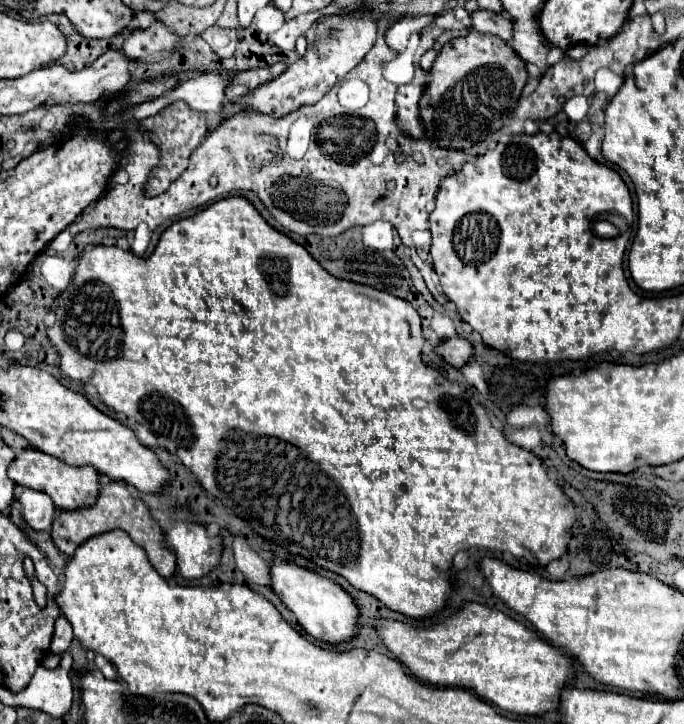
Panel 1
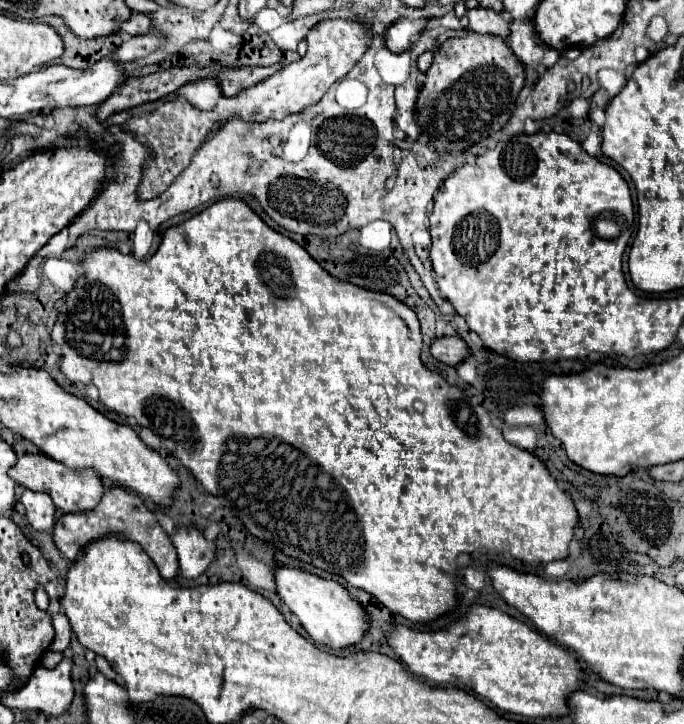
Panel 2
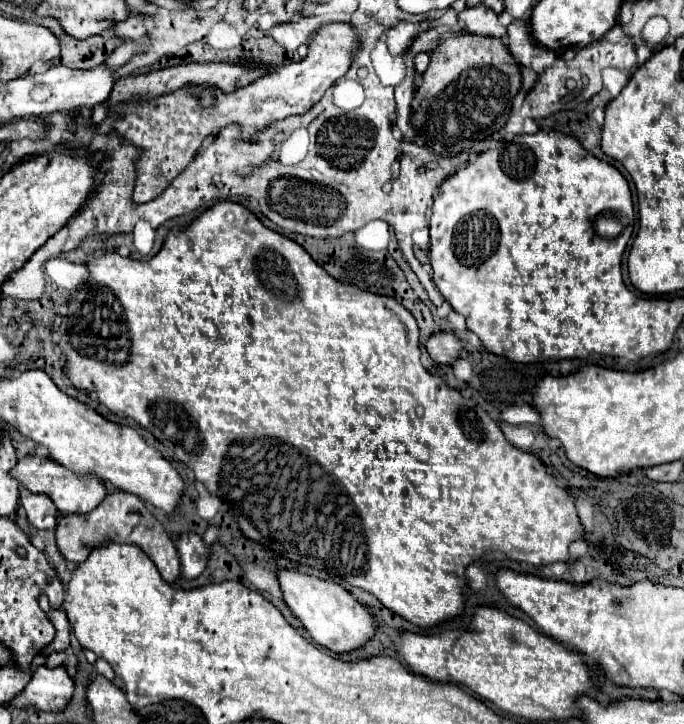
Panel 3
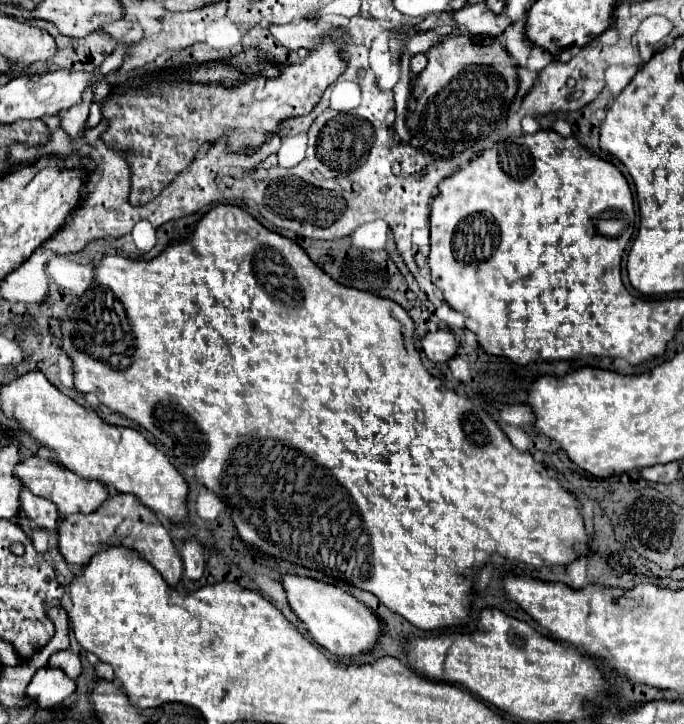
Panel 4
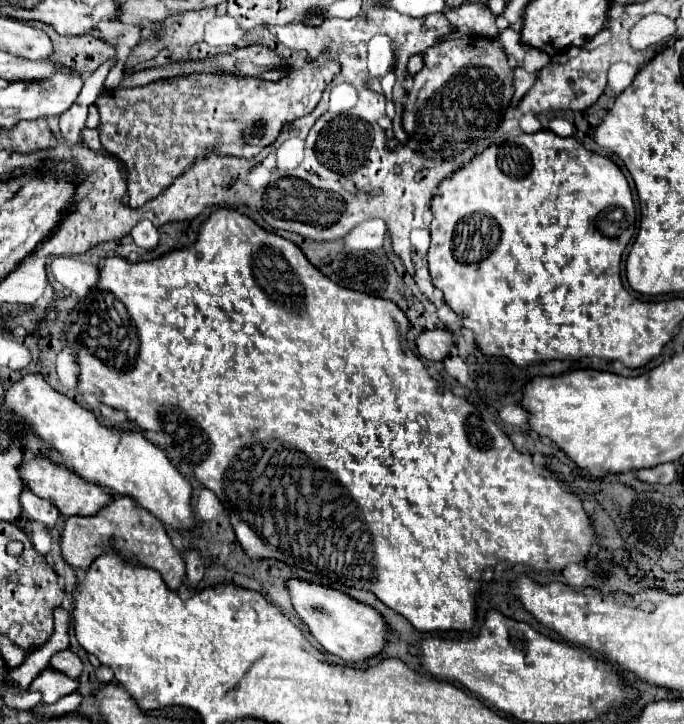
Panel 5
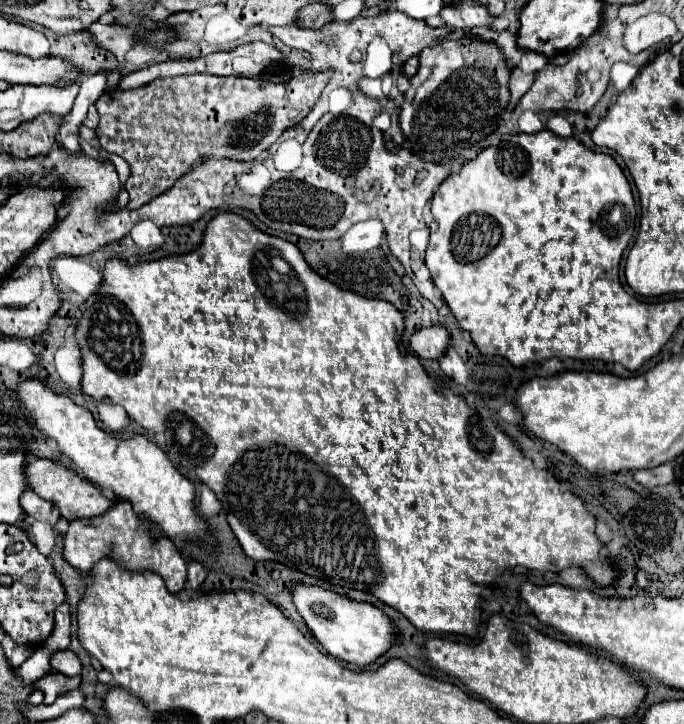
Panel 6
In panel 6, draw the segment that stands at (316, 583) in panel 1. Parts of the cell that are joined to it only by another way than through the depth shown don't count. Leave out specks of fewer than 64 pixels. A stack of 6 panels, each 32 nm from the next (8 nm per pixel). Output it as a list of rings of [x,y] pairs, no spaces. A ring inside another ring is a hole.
[[[292,584],[292,600],[310,628],[312,636],[326,648],[328,654],[356,664],[366,666],[374,662],[378,656],[382,656],[394,638],[394,624],[388,620],[388,616],[366,602],[354,602],[342,594],[336,594],[332,590],[324,590],[320,586],[306,586],[306,584]]]

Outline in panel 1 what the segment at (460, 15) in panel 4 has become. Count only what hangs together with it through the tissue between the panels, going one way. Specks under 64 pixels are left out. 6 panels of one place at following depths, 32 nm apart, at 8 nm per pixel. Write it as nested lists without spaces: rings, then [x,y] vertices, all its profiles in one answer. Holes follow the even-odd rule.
[[[478,10],[472,14],[472,28],[484,34],[494,34],[502,38],[504,42],[512,40],[512,20],[504,18],[502,14],[488,12],[488,10]]]

